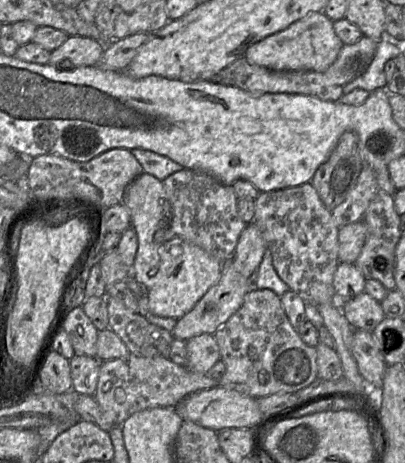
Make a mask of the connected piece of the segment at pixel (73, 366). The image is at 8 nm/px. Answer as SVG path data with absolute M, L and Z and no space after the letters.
M75 354L69 363L73 389L92 396L97 387L101 360L94 356Z

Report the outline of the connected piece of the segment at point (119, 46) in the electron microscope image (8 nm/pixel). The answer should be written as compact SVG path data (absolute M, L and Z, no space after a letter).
M138 33L123 39L111 41L96 66L103 70L124 71L137 55L149 34Z

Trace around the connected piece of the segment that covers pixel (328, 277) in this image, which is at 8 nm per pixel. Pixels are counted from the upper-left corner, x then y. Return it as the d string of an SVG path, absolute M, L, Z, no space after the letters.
M311 183L260 192L255 199L255 215L251 223L261 230L267 248L271 250L274 268L278 276L297 293L306 303L318 306L324 303L337 302L338 295L333 286L333 278L339 262L338 231L332 211L322 202Z

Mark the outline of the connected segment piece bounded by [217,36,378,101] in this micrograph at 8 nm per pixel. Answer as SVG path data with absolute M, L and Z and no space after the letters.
M362 36L351 45L344 45L334 61L325 71L274 71L265 67L250 64L244 56L225 67L218 73L218 82L239 87L251 94L287 93L313 96L323 101L339 101L343 87L362 75L371 64L378 41Z

